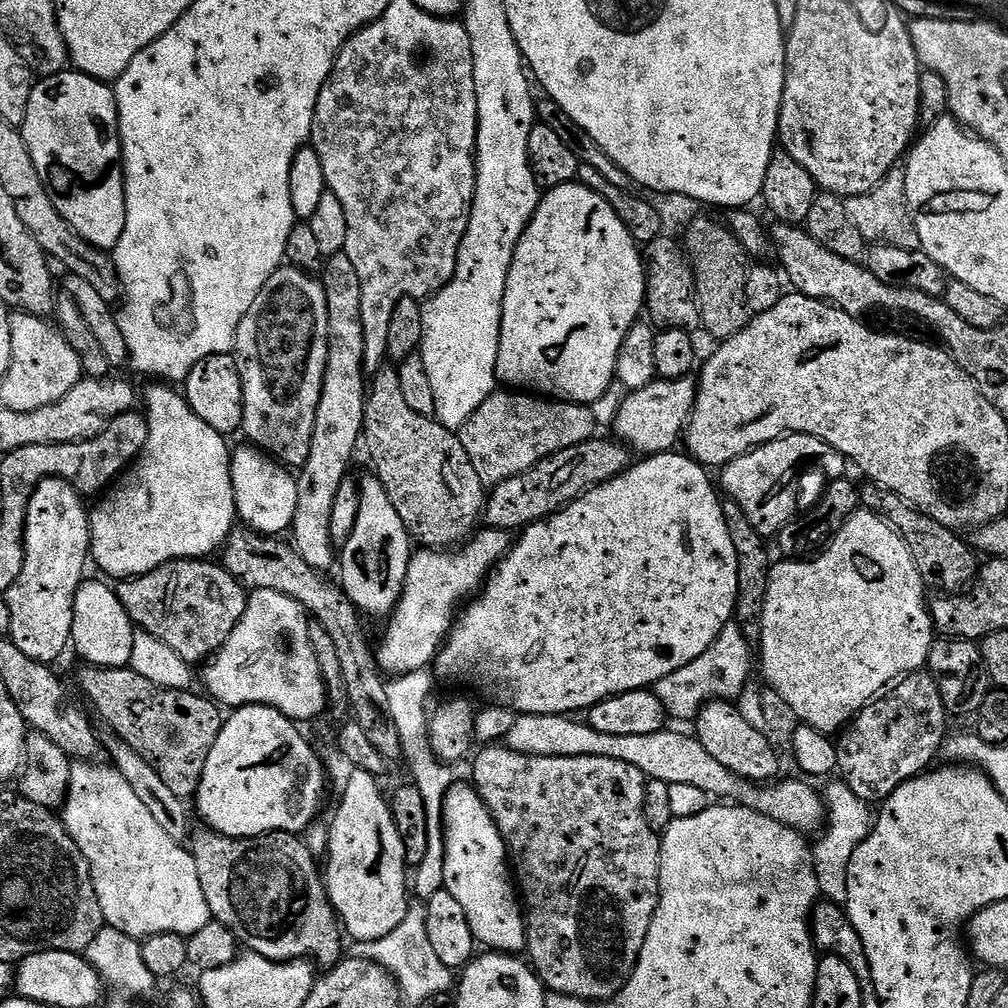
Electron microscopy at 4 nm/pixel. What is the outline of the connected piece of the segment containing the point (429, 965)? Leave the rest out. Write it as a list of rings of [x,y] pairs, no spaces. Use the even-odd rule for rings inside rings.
[[[409,903],[406,918],[402,918],[402,922],[398,922],[386,938],[365,940],[359,945],[359,955],[382,965],[396,979],[405,1001],[412,1006],[418,1006],[426,1002],[426,998],[434,998],[440,992],[451,993],[454,988],[453,969],[442,966],[442,961],[434,955],[434,949],[430,946],[430,937],[426,934],[427,909],[427,903]]]

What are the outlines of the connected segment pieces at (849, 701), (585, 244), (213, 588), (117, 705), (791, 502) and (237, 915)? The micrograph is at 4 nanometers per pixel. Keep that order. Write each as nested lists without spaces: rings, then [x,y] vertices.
[[[867,510],[856,511],[842,526],[842,530],[829,542],[823,552],[806,560],[781,559],[773,563],[768,572],[768,589],[764,613],[760,619],[760,639],[758,641],[758,664],[764,667],[764,680],[769,689],[776,691],[794,710],[800,724],[808,724],[814,730],[825,734],[836,734],[848,727],[852,719],[859,714],[867,704],[871,704],[889,686],[895,685],[901,678],[911,672],[921,671],[927,665],[928,655],[932,649],[934,629],[929,601],[924,601],[926,585],[918,574],[918,566],[914,566],[914,558],[906,546],[906,542],[889,526],[887,520],[879,512]]]
[[[582,182],[563,184],[557,188],[547,189],[540,197],[540,205],[536,213],[532,215],[532,221],[526,226],[518,246],[514,250],[514,258],[510,266],[510,274],[506,278],[506,294],[502,306],[502,330],[498,342],[498,366],[496,367],[496,378],[501,385],[512,390],[519,390],[525,394],[535,394],[549,400],[559,400],[565,404],[587,404],[592,405],[616,380],[616,363],[618,354],[622,350],[622,342],[626,334],[641,319],[646,308],[648,298],[648,273],[642,255],[641,245],[626,230],[622,218],[592,188],[588,188]]]
[[[197,558],[195,560],[171,560],[162,566],[158,566],[154,570],[150,570],[141,576],[133,576],[130,580],[121,580],[115,585],[116,596],[122,602],[122,606],[126,610],[126,614],[132,620],[133,625],[137,629],[154,634],[154,638],[158,638],[158,642],[166,642],[166,646],[170,646],[170,650],[174,650],[174,654],[178,654],[187,664],[193,666],[199,665],[199,660],[207,661],[209,658],[219,652],[220,647],[228,641],[230,634],[234,634],[234,626],[238,626],[238,622],[242,618],[242,614],[246,614],[246,606],[248,605],[249,593],[243,584],[240,584],[230,573],[224,569],[223,563],[216,562],[208,558]]]
[[[84,666],[81,669],[76,680],[101,718],[112,727],[111,731],[121,740],[125,740],[135,752],[142,754],[142,758],[146,758],[146,762],[150,762],[150,766],[158,770],[158,778],[162,778],[162,782],[166,782],[166,786],[170,786],[174,794],[185,798],[195,797],[206,770],[206,758],[210,758],[210,750],[214,742],[218,742],[218,734],[226,719],[221,705],[207,695],[199,696],[196,690],[179,692],[154,686],[154,682],[142,678],[142,674],[135,672],[131,666],[126,668]]]
[[[789,434],[731,460],[719,473],[718,484],[727,499],[742,506],[742,512],[750,518],[750,526],[754,526],[760,536],[771,538],[797,515],[796,499],[800,496],[800,488],[796,485],[796,475],[803,464],[817,464],[829,481],[845,479],[847,472],[844,471],[850,468],[849,461],[834,450],[834,446],[806,434]]]
[[[200,826],[190,837],[190,851],[198,866],[198,878],[202,878],[202,890],[206,894],[211,919],[228,927],[247,951],[257,952],[262,958],[277,962],[311,958],[324,970],[340,963],[345,955],[344,944],[340,941],[342,925],[328,898],[321,865],[320,868],[316,865],[319,864],[317,857],[299,835],[268,832],[264,836],[234,838]]]

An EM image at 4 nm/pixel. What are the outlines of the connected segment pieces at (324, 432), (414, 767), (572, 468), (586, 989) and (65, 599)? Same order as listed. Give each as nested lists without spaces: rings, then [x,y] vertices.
[[[343,254],[327,257],[324,261],[322,283],[326,290],[326,310],[328,311],[328,357],[326,358],[326,374],[322,382],[322,398],[318,402],[318,414],[314,422],[314,438],[310,442],[310,458],[299,469],[296,476],[298,486],[298,507],[294,510],[294,522],[290,529],[290,540],[319,572],[327,573],[328,568],[335,569],[338,564],[338,545],[332,540],[330,532],[330,516],[334,511],[334,498],[338,494],[338,486],[349,479],[348,467],[352,464],[352,455],[362,444],[364,434],[364,403],[368,401],[369,389],[366,387],[364,355],[366,354],[366,334],[362,332],[362,282],[358,282],[358,270],[354,270],[354,262]]]
[[[431,671],[411,672],[405,676],[397,676],[387,681],[386,695],[388,705],[386,710],[398,726],[398,738],[402,742],[404,751],[403,759],[408,760],[408,768],[412,771],[411,783],[422,794],[422,802],[426,802],[426,816],[430,826],[430,843],[426,846],[426,858],[415,865],[414,875],[410,880],[410,888],[413,893],[421,896],[421,901],[426,902],[434,894],[444,891],[444,879],[446,878],[446,846],[444,845],[444,799],[452,788],[451,763],[437,758],[432,749],[432,743],[428,737],[428,722],[430,719],[430,707],[428,708],[428,695],[432,692],[434,676]]]
[[[593,438],[578,446],[570,446],[570,450],[558,450],[558,454],[538,462],[538,466],[497,484],[486,496],[483,519],[487,527],[501,528],[509,534],[523,530],[529,524],[536,524],[561,512],[566,505],[573,504],[591,488],[605,484],[625,472],[634,460],[628,445],[615,438],[600,439]]]
[[[484,746],[475,753],[476,761],[472,764],[471,783],[482,802],[490,810],[498,830],[508,847],[514,880],[522,897],[522,907],[526,913],[528,929],[527,959],[548,992],[557,992],[563,996],[573,996],[579,1000],[613,1000],[624,989],[631,978],[634,966],[642,954],[646,934],[650,934],[650,922],[656,913],[660,901],[660,836],[648,825],[644,817],[645,776],[634,766],[618,762],[614,758],[548,758],[518,754],[506,746]]]
[[[55,478],[50,480],[43,480],[38,487],[34,490],[34,494],[30,498],[30,506],[28,507],[28,513],[26,514],[26,526],[24,527],[24,565],[22,566],[22,574],[18,574],[18,578],[14,583],[8,587],[6,590],[6,595],[8,597],[8,605],[10,606],[10,638],[14,642],[14,646],[18,646],[18,650],[22,650],[22,654],[26,654],[26,658],[34,658],[34,662],[42,662],[43,664],[52,666],[55,665],[55,660],[63,654],[64,651],[69,651],[72,642],[72,627],[74,626],[74,598],[76,597],[76,592],[79,590],[82,581],[85,579],[86,573],[84,573],[84,567],[90,564],[90,553],[92,550],[92,521],[90,519],[90,508],[89,505],[84,505],[85,497],[81,493],[77,492],[73,484],[69,484],[67,480],[57,480]]]

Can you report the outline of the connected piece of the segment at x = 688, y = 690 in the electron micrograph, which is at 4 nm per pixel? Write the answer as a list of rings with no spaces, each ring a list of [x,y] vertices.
[[[733,622],[726,625],[722,634],[718,634],[708,649],[694,658],[694,662],[686,662],[686,666],[674,670],[674,674],[666,674],[666,678],[655,684],[654,691],[673,721],[692,722],[712,700],[736,702],[752,680],[752,664],[754,668],[753,645],[746,638],[743,627]]]

